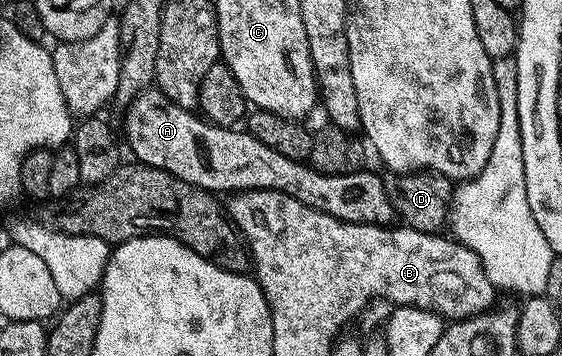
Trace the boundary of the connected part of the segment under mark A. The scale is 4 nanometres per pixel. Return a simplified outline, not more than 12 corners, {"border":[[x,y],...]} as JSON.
{"border":[[139,91],[130,151],[206,191],[286,191],[345,223],[392,223],[387,184],[321,175]]}

